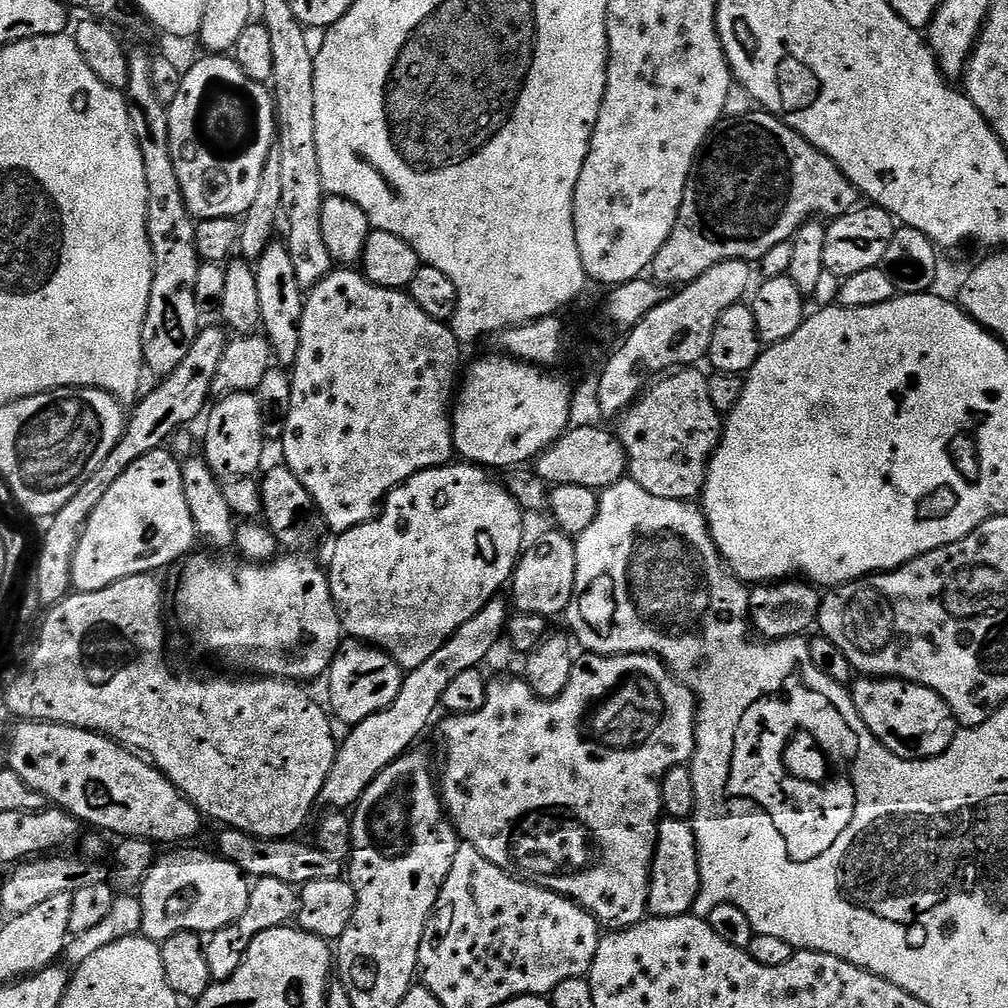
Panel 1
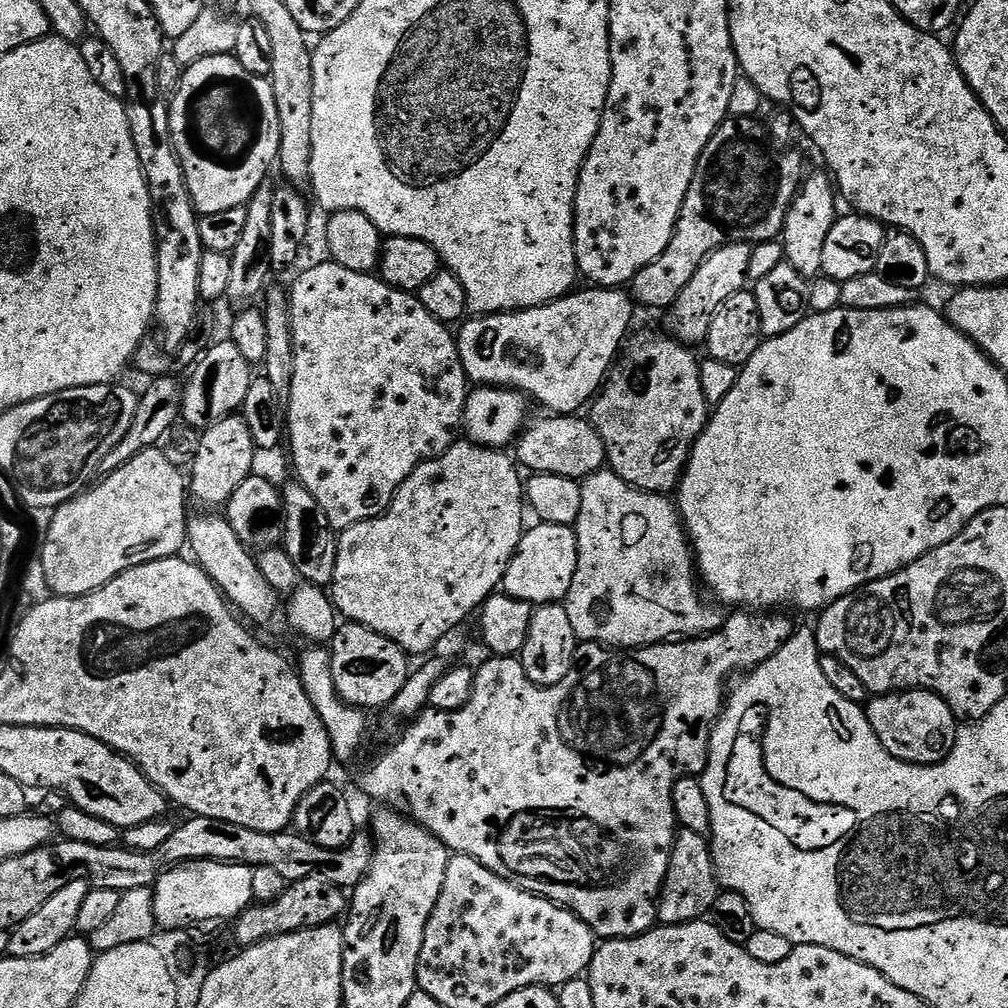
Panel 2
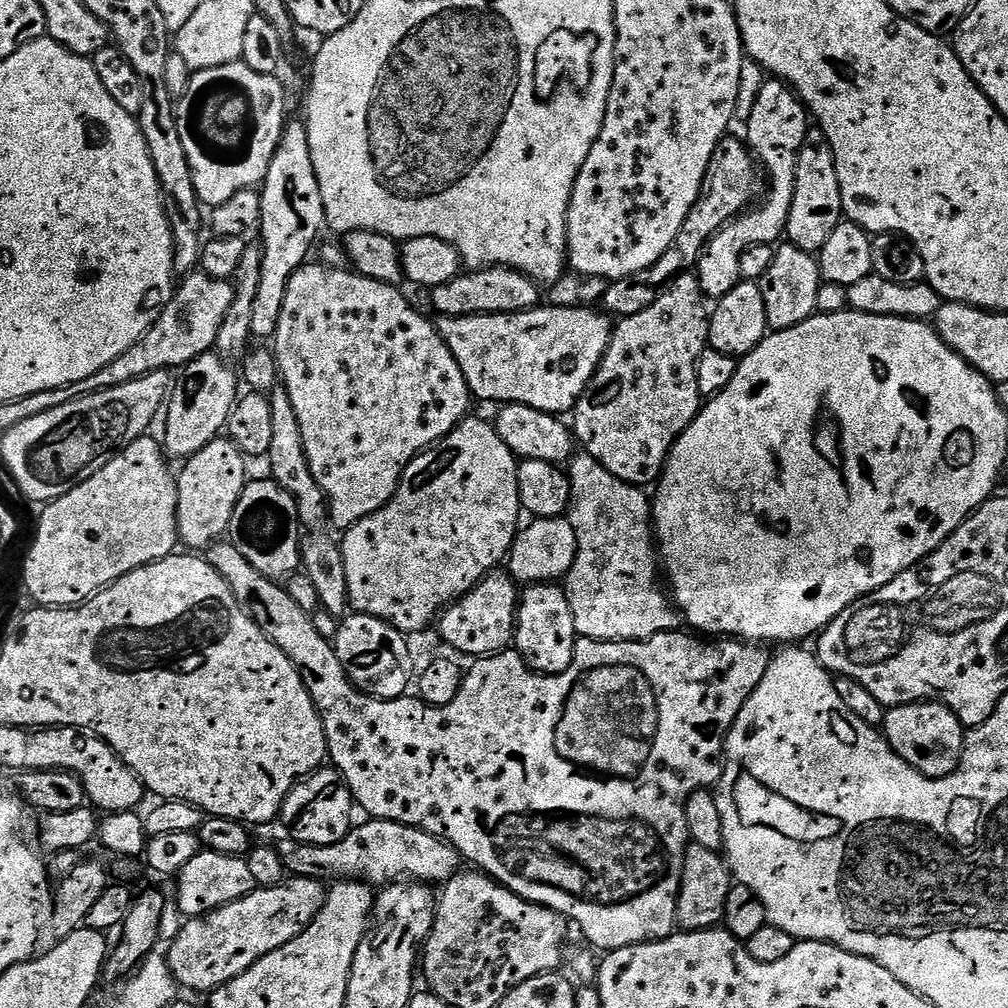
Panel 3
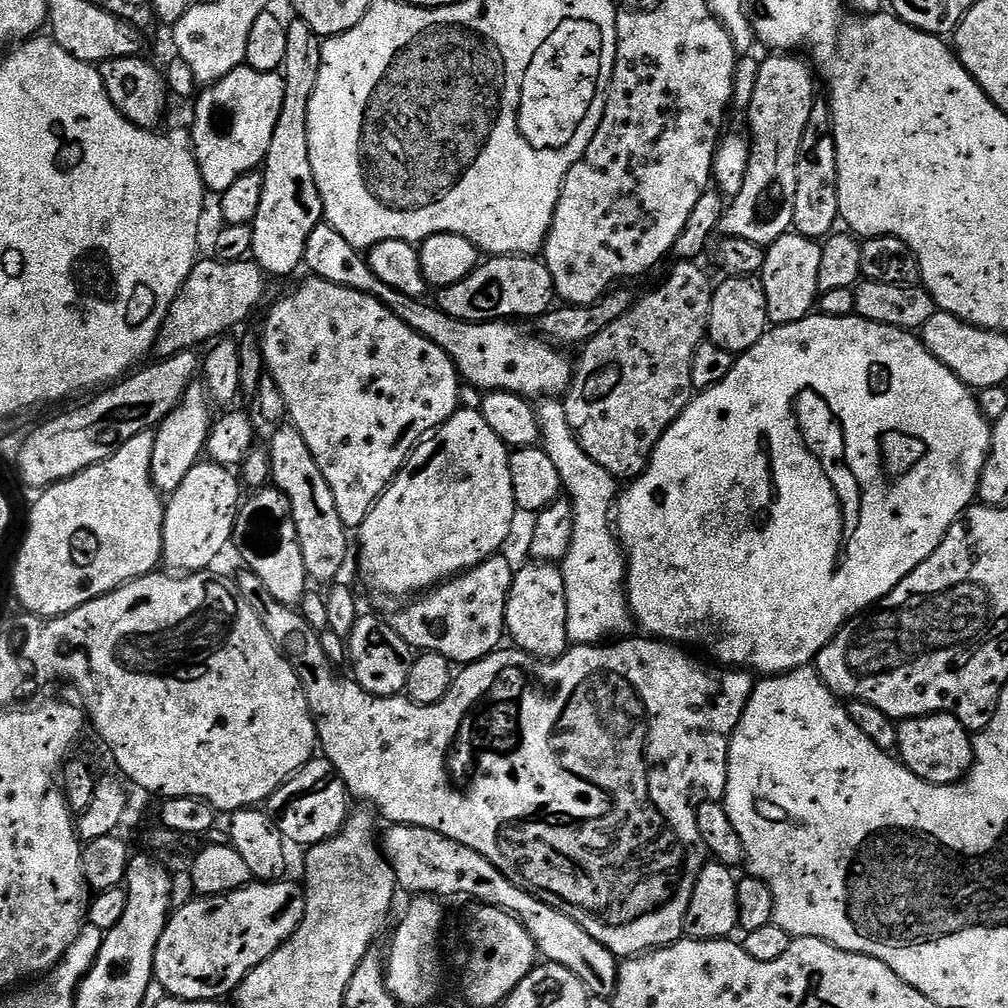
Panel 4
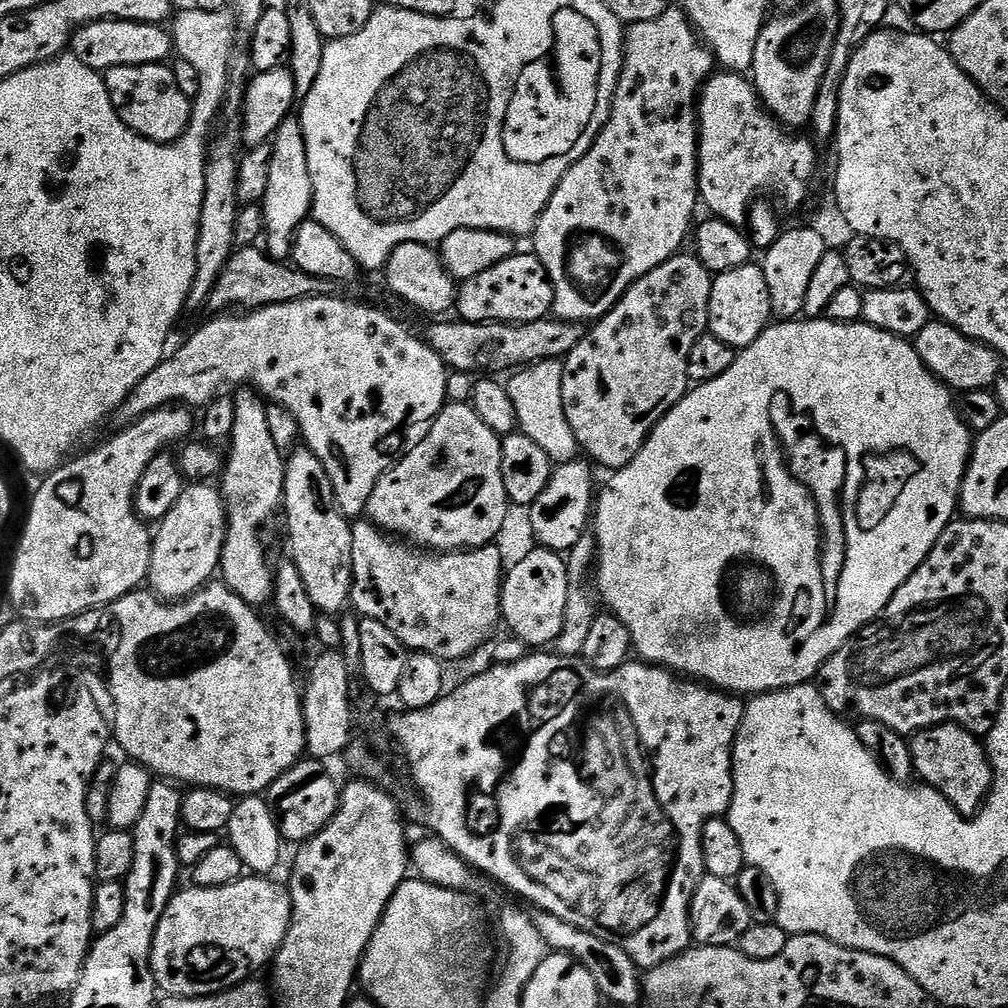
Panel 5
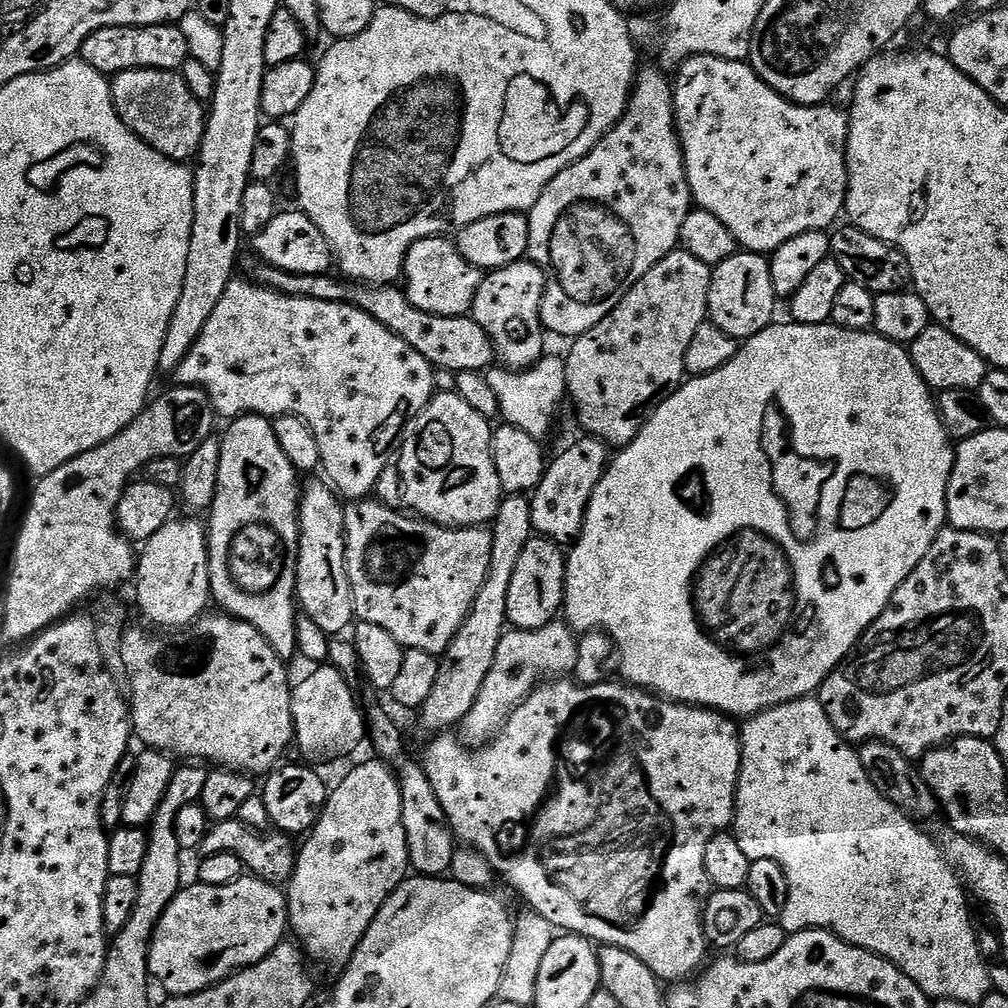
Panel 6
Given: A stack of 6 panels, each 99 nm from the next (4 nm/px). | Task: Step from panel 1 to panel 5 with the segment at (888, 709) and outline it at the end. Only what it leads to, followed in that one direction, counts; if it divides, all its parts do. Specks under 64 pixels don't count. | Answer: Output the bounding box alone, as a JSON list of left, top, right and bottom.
[910,724,992,816]

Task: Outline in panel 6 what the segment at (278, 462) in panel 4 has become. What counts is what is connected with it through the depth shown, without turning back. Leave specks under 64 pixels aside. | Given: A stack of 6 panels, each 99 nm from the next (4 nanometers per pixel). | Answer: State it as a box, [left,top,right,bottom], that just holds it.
[296,479,356,638]

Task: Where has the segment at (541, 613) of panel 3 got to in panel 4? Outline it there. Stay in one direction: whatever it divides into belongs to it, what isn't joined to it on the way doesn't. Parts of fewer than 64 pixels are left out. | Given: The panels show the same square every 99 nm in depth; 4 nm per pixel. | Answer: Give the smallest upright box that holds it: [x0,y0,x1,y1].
[504,562,570,660]

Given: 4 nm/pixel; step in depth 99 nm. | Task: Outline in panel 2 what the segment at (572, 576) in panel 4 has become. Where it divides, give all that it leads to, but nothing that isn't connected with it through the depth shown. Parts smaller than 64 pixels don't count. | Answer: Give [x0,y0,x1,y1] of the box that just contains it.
[566,470,725,650]

